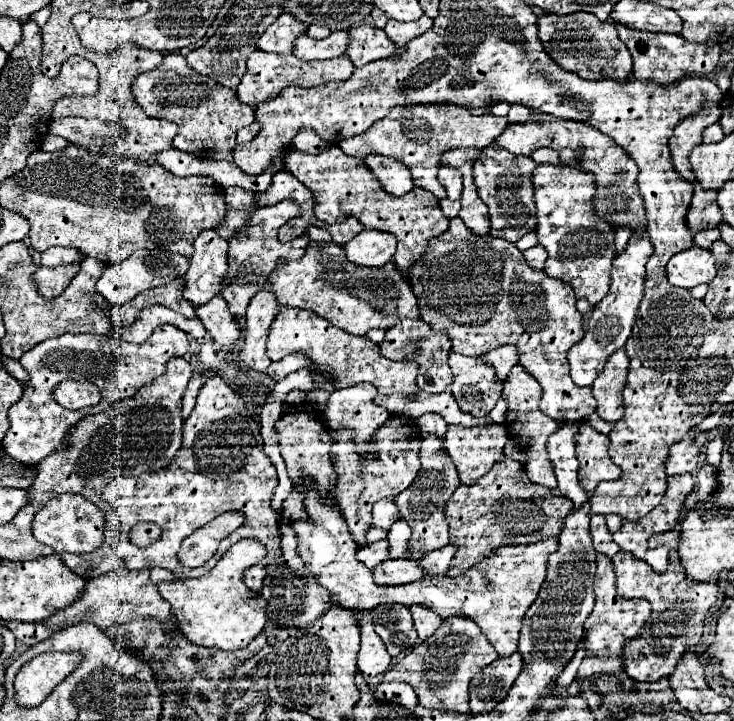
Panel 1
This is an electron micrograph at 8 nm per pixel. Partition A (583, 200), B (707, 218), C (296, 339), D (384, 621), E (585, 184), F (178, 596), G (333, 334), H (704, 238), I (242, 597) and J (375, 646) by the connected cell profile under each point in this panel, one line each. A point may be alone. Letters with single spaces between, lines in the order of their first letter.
A E
B
C G
D
F I
H
J

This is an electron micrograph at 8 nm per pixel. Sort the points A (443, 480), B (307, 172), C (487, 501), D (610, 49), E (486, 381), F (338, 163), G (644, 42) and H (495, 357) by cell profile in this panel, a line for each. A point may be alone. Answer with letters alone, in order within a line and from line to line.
A
B F
C
D
E
G
H

